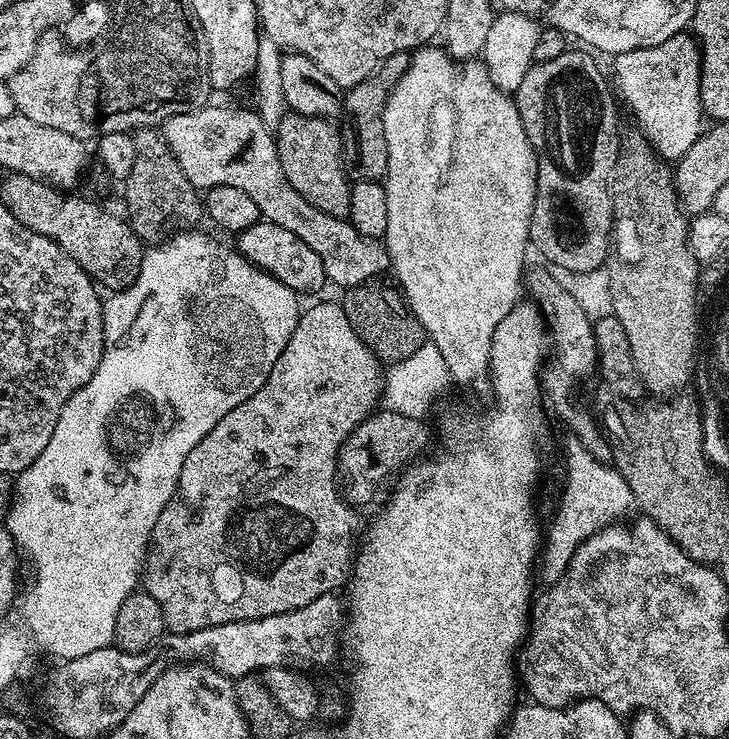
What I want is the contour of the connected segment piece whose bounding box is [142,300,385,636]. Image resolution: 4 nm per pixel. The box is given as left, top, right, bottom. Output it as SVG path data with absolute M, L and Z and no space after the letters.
M324 300L313 308L305 307L300 313L300 321L290 336L286 350L274 362L274 370L266 378L264 385L246 402L234 406L194 450L190 450L190 458L182 466L180 481L171 502L162 510L158 522L152 531L152 538L144 571L142 588L153 596L154 602L162 606L162 618L165 629L169 633L185 636L194 630L206 630L210 626L218 626L228 622L242 622L254 618L270 618L274 614L286 614L290 610L298 610L298 606L310 606L314 598L331 596L343 589L350 579L354 557L358 551L358 532L356 536L357 509L344 499L338 487L336 459L340 456L340 447L350 438L362 421L377 411L384 391L385 373L381 361L354 334L354 326L350 326L350 318L346 318L343 303Z

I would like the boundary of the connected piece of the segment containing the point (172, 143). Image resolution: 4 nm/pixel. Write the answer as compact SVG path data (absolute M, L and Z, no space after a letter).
M203 107L197 112L174 114L162 125L166 146L174 154L182 174L198 190L214 186L238 186L238 190L250 194L258 206L261 217L272 224L298 234L318 258L322 258L325 277L341 290L356 288L359 284L375 281L390 268L388 249L380 240L371 240L358 234L358 230L347 219L331 216L318 206L310 206L298 190L286 182L282 162L278 158L276 137L273 129L263 121L259 111Z

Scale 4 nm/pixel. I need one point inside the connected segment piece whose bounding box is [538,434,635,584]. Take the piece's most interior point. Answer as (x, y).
(594, 496)

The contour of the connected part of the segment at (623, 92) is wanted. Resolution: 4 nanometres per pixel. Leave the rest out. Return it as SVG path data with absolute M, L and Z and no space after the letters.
M686 32L654 47L638 48L617 55L612 80L615 91L636 118L637 129L666 160L677 160L704 131L700 92L700 49Z

